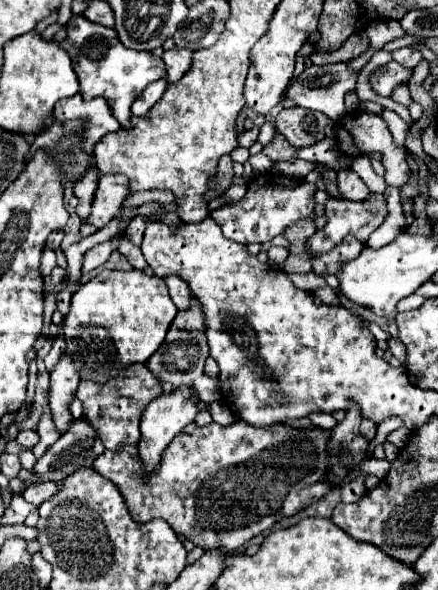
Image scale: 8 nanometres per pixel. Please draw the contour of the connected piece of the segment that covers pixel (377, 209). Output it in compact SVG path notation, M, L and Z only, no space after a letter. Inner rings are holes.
M370 193L370 197L364 201L328 197L328 201L324 203L324 217L326 217L326 225L322 229L318 229L312 237L308 237L304 243L306 253L310 257L318 255L318 253L328 253L330 249L334 249L334 245L340 245L348 235L354 235L354 237L358 237L358 241L366 243L368 237L372 235L372 231L376 231L388 217L386 197L382 193Z

